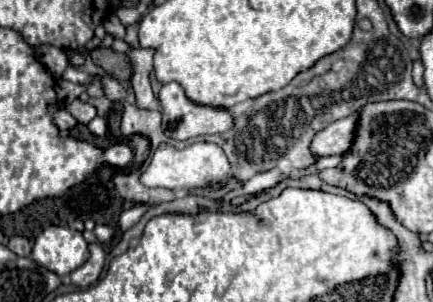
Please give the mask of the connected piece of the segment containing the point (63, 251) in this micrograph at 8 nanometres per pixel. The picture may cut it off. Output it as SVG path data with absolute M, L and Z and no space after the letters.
M68 227L44 229L32 247L32 259L60 277L78 269L88 257L90 251L84 235Z

